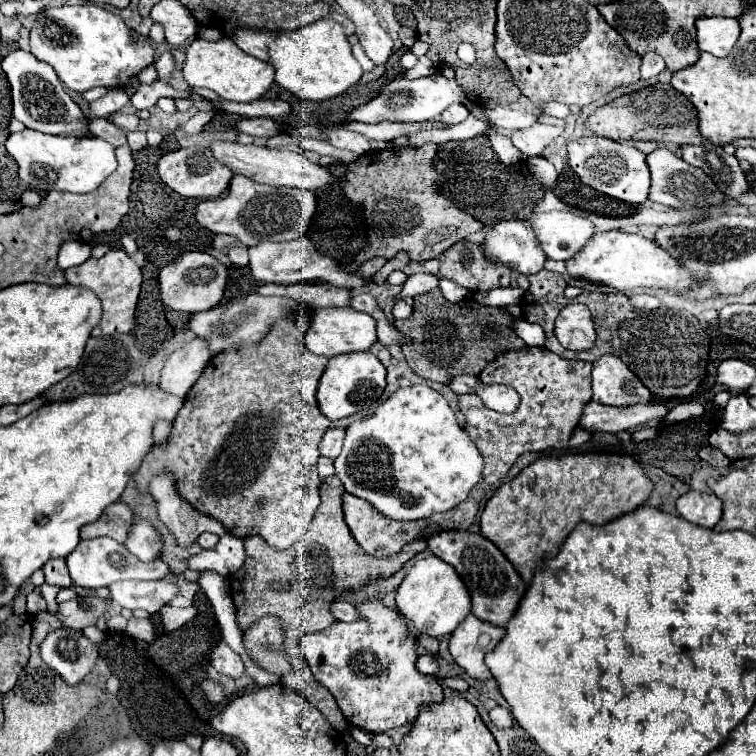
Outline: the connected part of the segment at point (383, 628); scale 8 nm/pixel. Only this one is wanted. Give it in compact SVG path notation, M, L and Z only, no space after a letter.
M371 597L367 601L361 601L355 605L357 613L361 615L359 621L343 623L335 621L331 627L309 633L301 637L301 647L305 653L305 659L309 661L309 667L315 675L315 679L331 691L335 697L339 709L343 711L349 725L367 729L371 733L383 733L393 727L401 727L405 723L413 723L417 717L417 709L423 703L441 703L443 701L443 685L435 675L423 675L417 669L417 635L413 635L407 627L405 617L393 609L387 607L381 599Z

